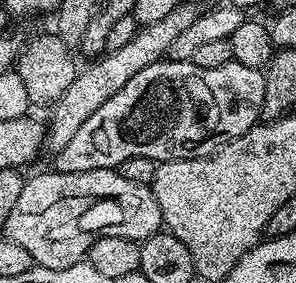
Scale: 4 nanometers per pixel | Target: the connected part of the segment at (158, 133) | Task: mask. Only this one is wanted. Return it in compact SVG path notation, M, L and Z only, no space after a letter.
M167 57L154 65L146 65L142 73L134 73L106 105L101 105L82 125L78 133L66 141L61 151L55 152L55 170L62 173L86 173L94 169L118 169L130 157L150 157L157 161L170 159L201 159L232 139L242 137L261 118L264 100L264 73L246 65L230 62L224 67L202 69L190 61Z

